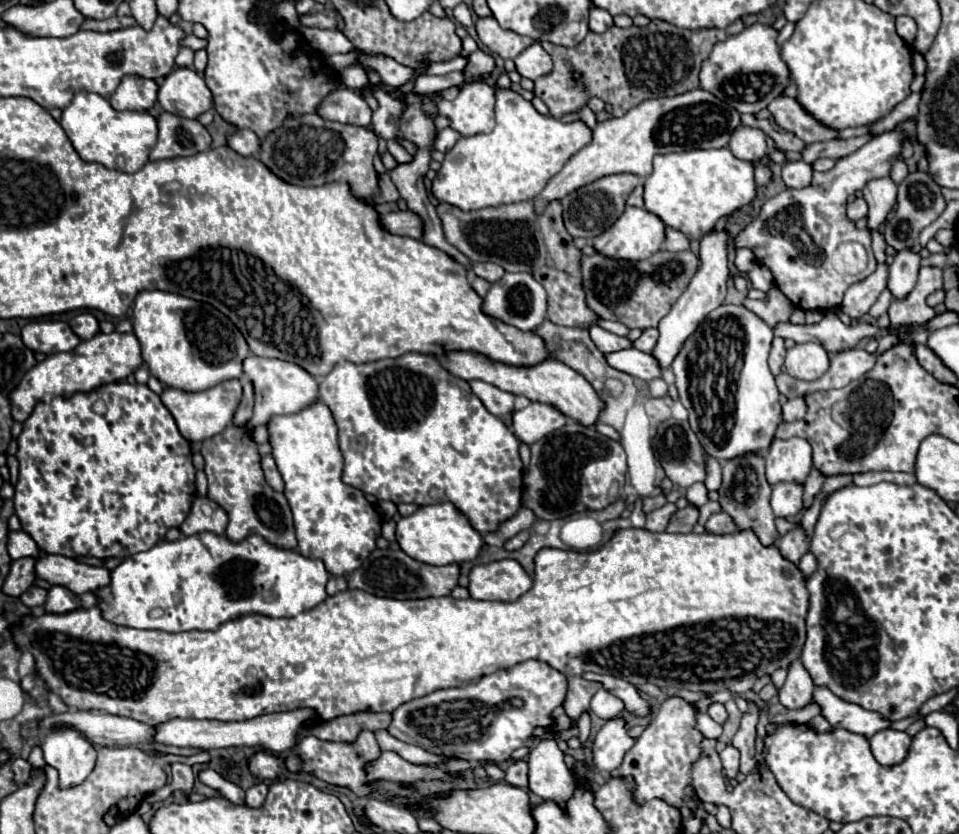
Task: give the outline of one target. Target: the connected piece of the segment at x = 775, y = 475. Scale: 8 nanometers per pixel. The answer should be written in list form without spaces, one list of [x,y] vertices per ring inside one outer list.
[[[775,439],[765,453],[765,467],[767,467],[767,481],[769,485],[777,485],[781,481],[805,485],[809,471],[813,469],[811,463],[811,447],[805,439]]]

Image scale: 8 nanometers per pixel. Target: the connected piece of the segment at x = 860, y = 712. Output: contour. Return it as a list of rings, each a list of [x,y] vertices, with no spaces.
[[[819,685],[813,693],[813,701],[823,707],[823,715],[829,723],[841,725],[849,731],[857,731],[865,737],[871,737],[873,733],[885,729],[891,725],[889,719],[883,719],[877,711],[867,711],[855,703],[847,703],[833,695],[825,685]]]

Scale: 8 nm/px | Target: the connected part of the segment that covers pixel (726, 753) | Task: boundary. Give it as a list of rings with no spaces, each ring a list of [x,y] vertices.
[[[725,747],[721,751],[721,763],[723,763],[723,771],[727,777],[735,777],[739,771],[739,751],[735,747]]]

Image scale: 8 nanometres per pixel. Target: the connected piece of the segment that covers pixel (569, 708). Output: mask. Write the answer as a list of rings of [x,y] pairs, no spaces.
[[[569,677],[569,689],[565,697],[565,711],[573,719],[573,725],[577,725],[577,717],[589,709],[591,697],[601,689],[603,685],[597,681],[587,681],[583,677]]]

